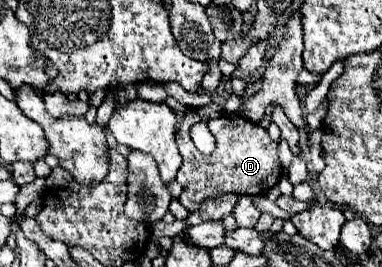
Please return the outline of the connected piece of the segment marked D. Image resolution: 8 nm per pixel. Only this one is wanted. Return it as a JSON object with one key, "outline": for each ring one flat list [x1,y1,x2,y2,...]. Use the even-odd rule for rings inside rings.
{"outline":[[191,111,183,117,179,133,177,133,177,147,183,157,183,165,177,173,177,181,183,185,183,193,179,195,179,203,187,211,197,211,203,199,219,197,225,193,237,195,263,195,267,193,281,177,281,161,277,155,279,139,271,139,267,129,257,123,251,123,239,115,221,115,219,119,207,121,209,131,215,135,217,145,211,155,203,155,191,141,189,127,199,123,201,117]]}

